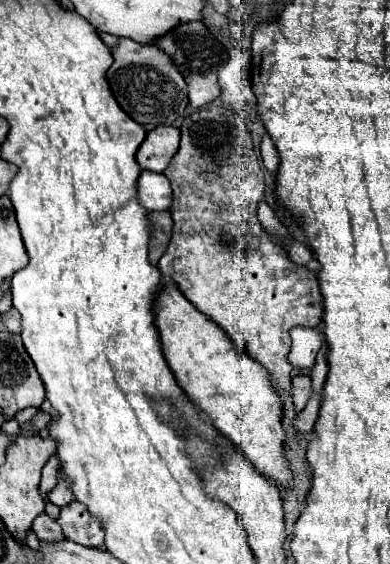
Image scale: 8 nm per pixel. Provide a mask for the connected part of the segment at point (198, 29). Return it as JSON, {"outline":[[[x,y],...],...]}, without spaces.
{"outline":[[[191,21],[191,23],[183,23],[183,25],[175,27],[173,31],[163,35],[161,39],[157,39],[155,45],[173,57],[181,75],[185,77],[185,81],[189,85],[189,105],[191,107],[195,107],[195,109],[203,107],[221,95],[215,71],[219,71],[219,65],[229,59],[229,51],[225,49],[225,45],[221,45],[209,33],[209,29],[201,21]]]}

